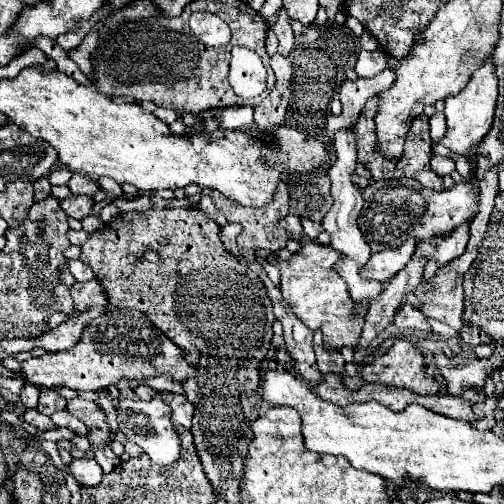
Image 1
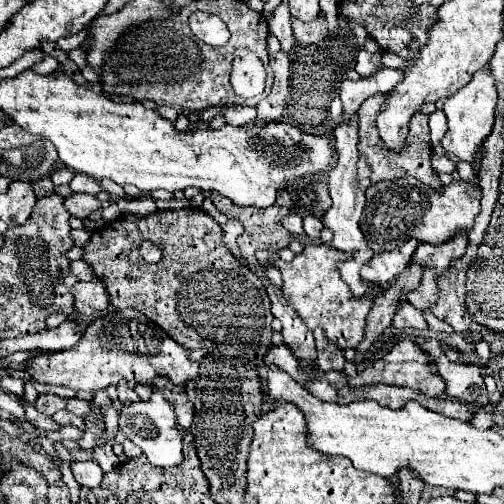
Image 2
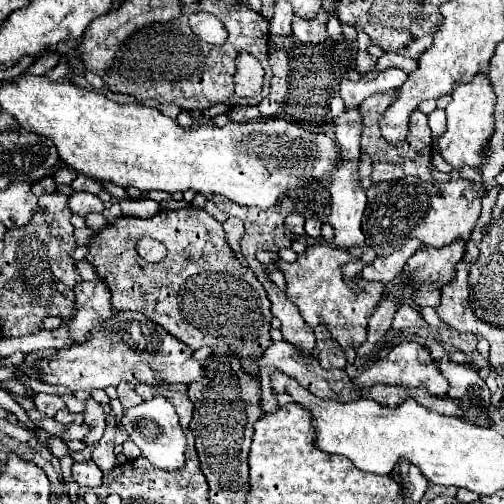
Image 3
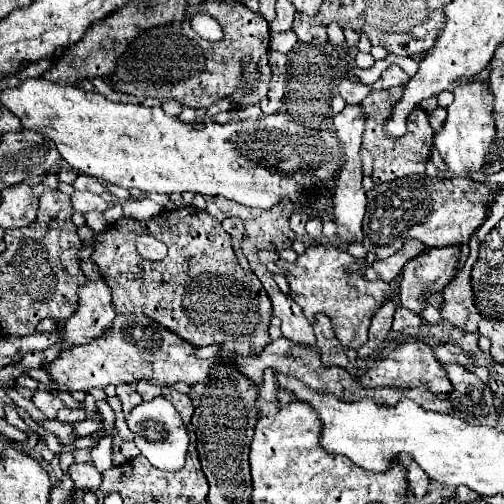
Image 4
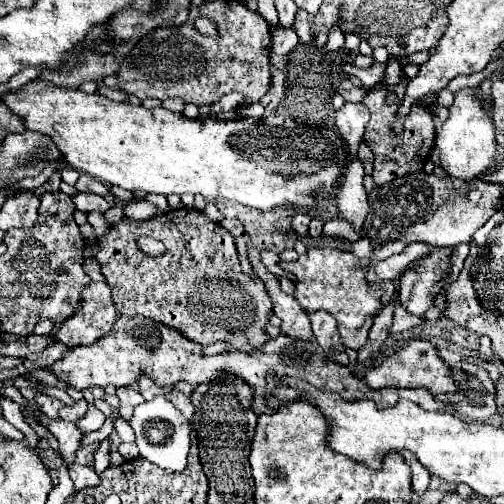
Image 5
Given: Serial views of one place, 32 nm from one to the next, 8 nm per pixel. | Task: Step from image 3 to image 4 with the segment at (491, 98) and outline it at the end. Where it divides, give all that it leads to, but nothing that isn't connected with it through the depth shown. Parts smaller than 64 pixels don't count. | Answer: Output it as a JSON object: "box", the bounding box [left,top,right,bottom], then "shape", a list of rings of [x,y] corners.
{"box":[434,82,496,178],"shape":[[[486,82],[458,86],[454,90],[454,102],[448,106],[448,118],[442,130],[434,138],[434,146],[438,148],[446,164],[446,170],[450,174],[468,178],[470,174],[484,170],[488,166],[488,160],[492,160],[494,138],[496,138],[492,106],[494,106],[494,96],[488,90]]]}

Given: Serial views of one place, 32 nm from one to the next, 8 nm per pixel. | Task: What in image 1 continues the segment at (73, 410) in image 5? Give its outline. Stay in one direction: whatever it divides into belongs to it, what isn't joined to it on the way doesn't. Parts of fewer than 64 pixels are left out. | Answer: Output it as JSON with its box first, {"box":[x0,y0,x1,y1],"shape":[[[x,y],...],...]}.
{"box":[52,410,88,436],"shape":[[[60,410],[52,414],[52,420],[57,427],[67,427],[78,433],[80,436],[87,434],[88,430],[85,424],[80,424],[76,416],[72,416],[68,410]]]}

